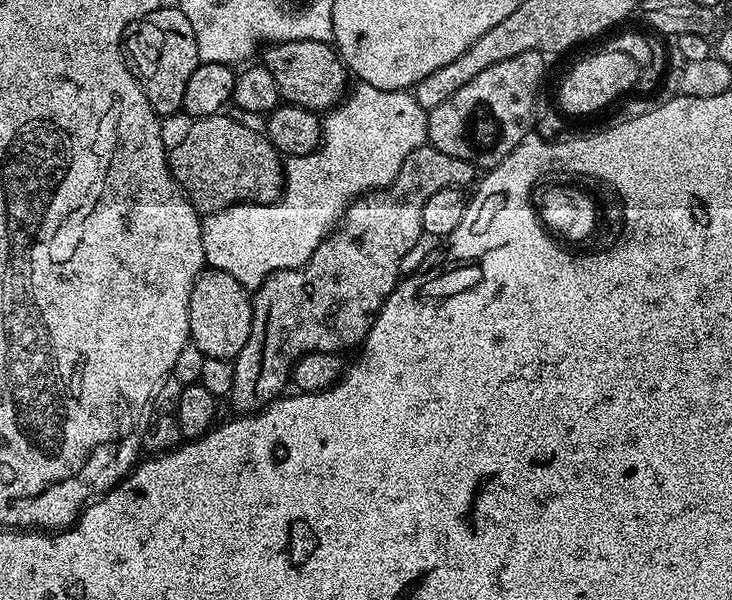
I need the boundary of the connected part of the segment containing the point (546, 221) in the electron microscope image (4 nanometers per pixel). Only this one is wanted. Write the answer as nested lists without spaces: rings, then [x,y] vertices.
[[[544,168],[536,172],[532,184],[528,184],[524,204],[528,204],[528,212],[532,212],[532,221],[540,228],[544,240],[556,252],[572,256],[572,260],[584,260],[592,252],[618,243],[618,237],[624,236],[624,215],[618,200],[604,196],[604,188],[596,184],[596,176],[576,172],[576,168]]]

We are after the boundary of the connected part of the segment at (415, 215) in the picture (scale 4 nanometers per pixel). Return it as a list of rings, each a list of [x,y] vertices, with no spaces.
[[[431,146],[414,150],[406,162],[402,162],[402,170],[398,170],[398,178],[394,178],[391,186],[360,196],[346,209],[340,223],[320,243],[318,250],[314,250],[303,268],[270,274],[252,296],[250,338],[246,338],[246,346],[242,346],[234,361],[236,373],[230,403],[236,407],[235,411],[240,414],[259,412],[271,400],[277,399],[289,387],[292,367],[306,352],[340,354],[345,351],[343,348],[355,349],[363,344],[381,306],[402,279],[402,258],[406,258],[410,246],[414,246],[422,234],[418,225],[426,198],[443,188],[463,189],[464,184],[471,185],[477,176],[477,169],[462,158],[450,158],[450,154],[442,154]]]

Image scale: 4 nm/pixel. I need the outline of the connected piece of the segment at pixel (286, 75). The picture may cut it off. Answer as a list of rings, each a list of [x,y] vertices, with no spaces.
[[[295,40],[285,44],[272,44],[265,47],[263,52],[263,66],[274,74],[280,95],[289,104],[324,114],[335,108],[349,91],[350,73],[332,44]]]

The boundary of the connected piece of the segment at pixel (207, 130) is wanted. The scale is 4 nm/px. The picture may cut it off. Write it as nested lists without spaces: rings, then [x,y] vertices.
[[[224,115],[201,116],[191,121],[188,133],[173,148],[171,145],[167,153],[172,177],[190,197],[192,205],[204,214],[217,212],[230,204],[272,204],[284,193],[286,164],[281,153],[276,151],[263,131],[255,132],[250,125]]]

